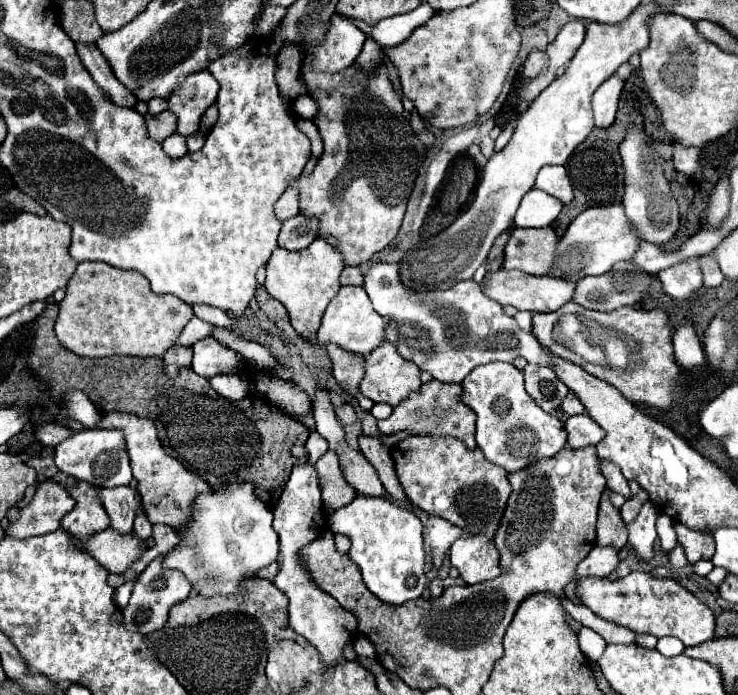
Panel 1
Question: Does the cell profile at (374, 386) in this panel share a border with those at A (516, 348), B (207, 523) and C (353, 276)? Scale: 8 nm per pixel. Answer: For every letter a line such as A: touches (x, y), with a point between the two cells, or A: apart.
A: touches (403, 356)
B: apart
C: apart

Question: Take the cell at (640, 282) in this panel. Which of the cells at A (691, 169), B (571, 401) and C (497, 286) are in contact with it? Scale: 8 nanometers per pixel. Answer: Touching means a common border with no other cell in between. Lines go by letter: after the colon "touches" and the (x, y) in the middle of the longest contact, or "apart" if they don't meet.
A: apart
B: apart
C: touches (573, 291)

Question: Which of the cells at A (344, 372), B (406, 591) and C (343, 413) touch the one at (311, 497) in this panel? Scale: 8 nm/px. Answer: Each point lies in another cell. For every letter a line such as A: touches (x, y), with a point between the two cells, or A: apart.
A: apart
B: touches (327, 520)
C: apart

